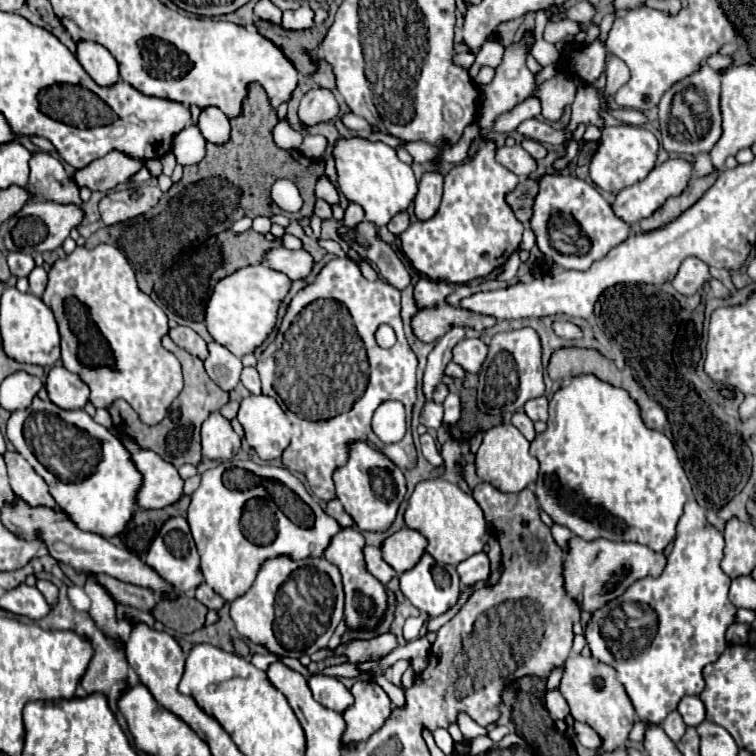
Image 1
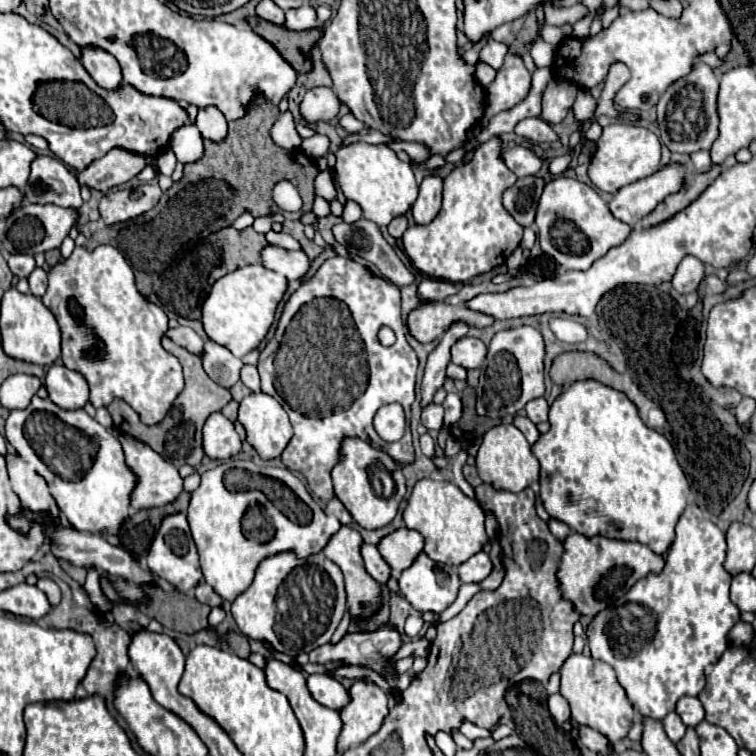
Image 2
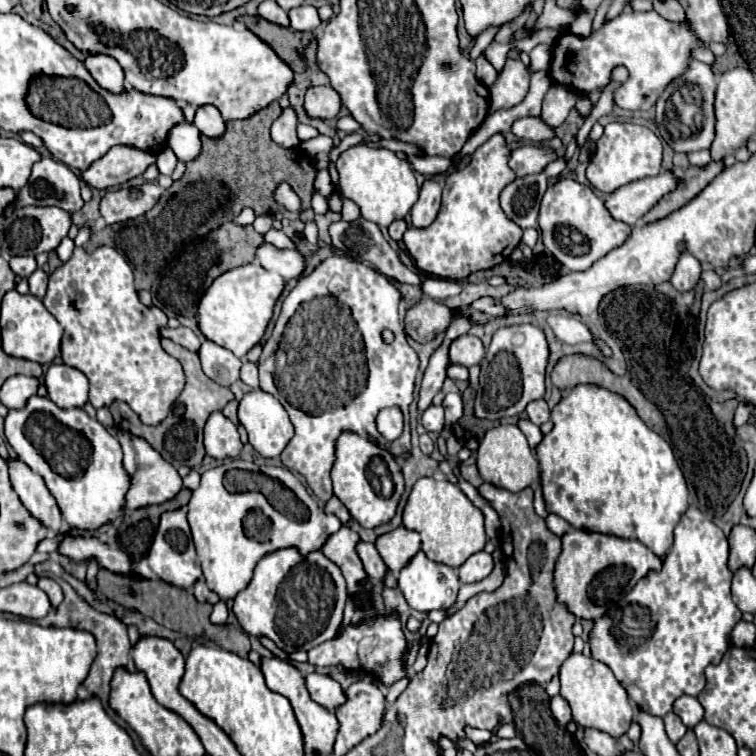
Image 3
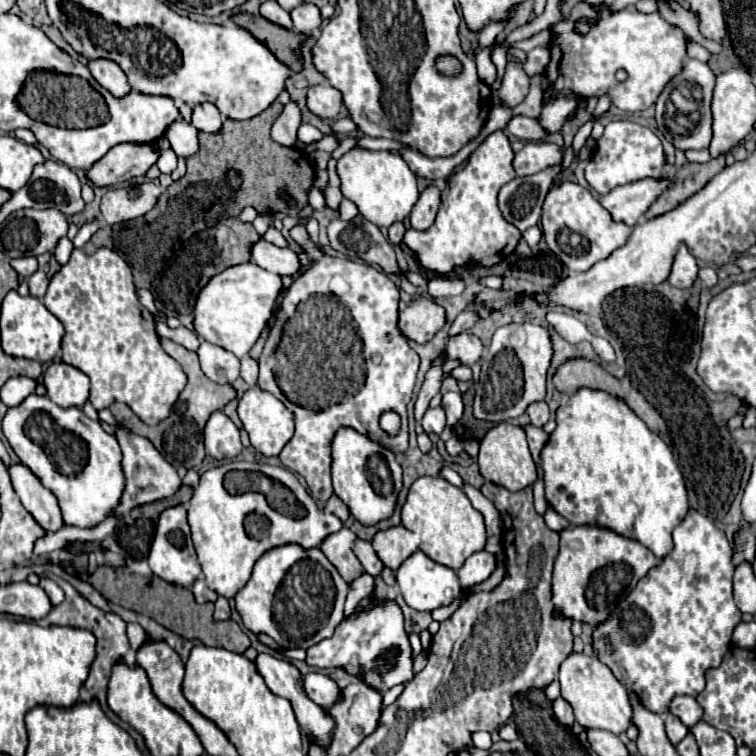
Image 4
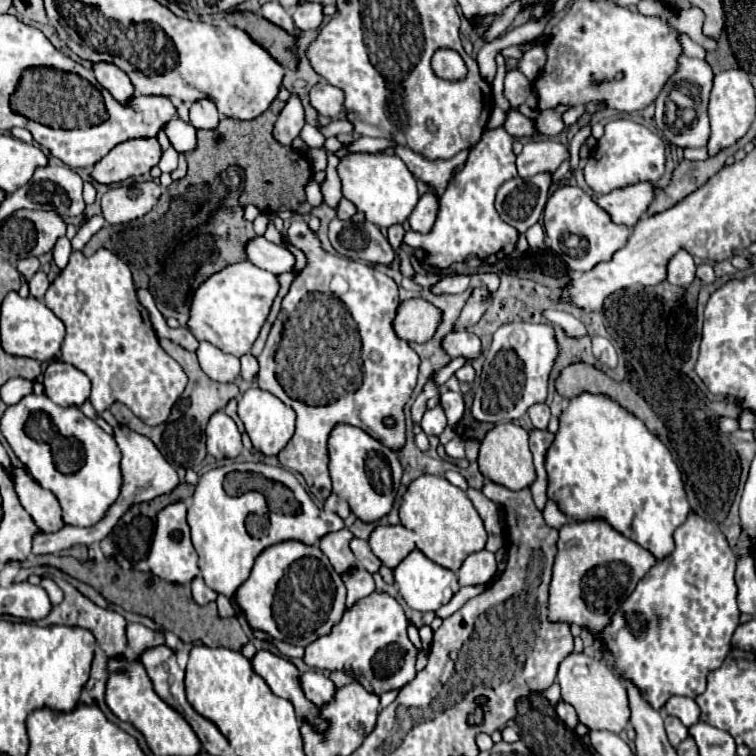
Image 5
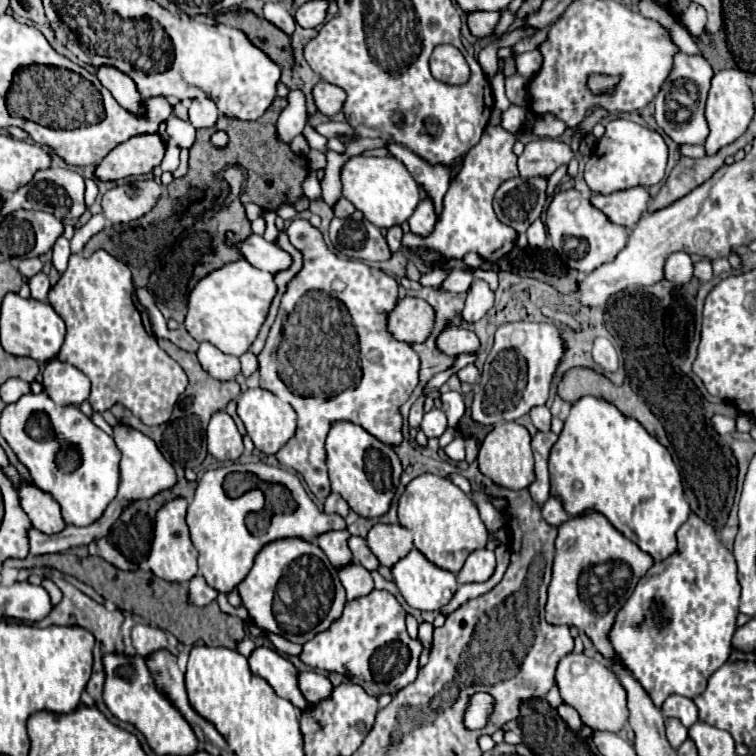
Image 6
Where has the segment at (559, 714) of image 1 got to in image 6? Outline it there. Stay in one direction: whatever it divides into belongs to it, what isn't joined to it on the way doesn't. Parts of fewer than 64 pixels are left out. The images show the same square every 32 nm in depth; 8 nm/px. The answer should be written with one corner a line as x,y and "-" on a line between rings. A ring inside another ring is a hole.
560,704
558,706
558,714
560,714
560,718
572,728
572,730
580,730
582,728
582,720
580,720
580,716
578,716
578,712
572,708
572,706
568,706
568,704

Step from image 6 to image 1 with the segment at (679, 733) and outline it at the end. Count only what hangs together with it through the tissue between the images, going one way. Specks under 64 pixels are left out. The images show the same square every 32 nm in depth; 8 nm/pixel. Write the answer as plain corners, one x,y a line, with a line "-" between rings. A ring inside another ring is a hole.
670,712
670,714
666,716
666,720
662,722
662,730
664,730
674,742
678,742
678,740
684,736
686,724
684,724
684,720
682,720
682,716
680,716
678,712

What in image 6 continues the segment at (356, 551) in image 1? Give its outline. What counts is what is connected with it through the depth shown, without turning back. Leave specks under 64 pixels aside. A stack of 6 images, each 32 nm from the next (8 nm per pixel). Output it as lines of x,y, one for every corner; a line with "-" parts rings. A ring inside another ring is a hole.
340,530
340,532
326,532
316,540
316,544
322,548
322,552
328,556
328,560
336,570
348,566
354,560
348,548
348,538
350,538
350,532

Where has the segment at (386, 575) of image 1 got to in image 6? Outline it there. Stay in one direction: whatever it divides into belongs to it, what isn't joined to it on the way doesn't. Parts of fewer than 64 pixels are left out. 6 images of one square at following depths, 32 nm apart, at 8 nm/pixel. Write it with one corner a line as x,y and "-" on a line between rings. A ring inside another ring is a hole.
352,536
348,544
350,544
350,550
352,550
352,554
354,554
354,560
356,560
358,564
362,564
366,570
372,572
372,570
376,570
376,568
380,566
378,558
370,552
370,548
368,548
368,544
366,544
364,538

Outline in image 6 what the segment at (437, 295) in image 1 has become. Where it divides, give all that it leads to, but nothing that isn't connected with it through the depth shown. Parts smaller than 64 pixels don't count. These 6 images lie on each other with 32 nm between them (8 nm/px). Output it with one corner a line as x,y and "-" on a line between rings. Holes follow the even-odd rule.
452,270
446,280
440,284
440,290
444,292
452,292
452,294
460,294
466,292
472,284
472,274
464,272
464,270

